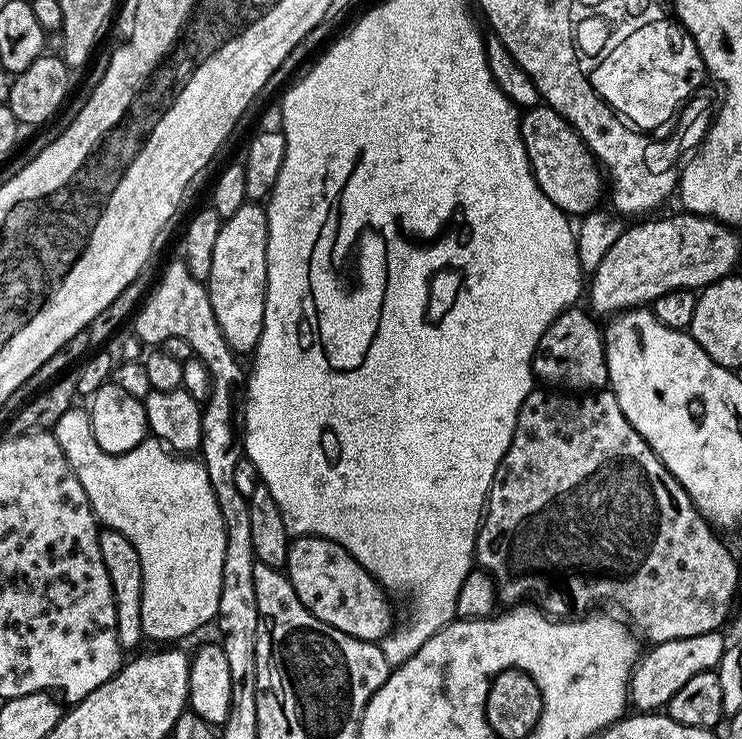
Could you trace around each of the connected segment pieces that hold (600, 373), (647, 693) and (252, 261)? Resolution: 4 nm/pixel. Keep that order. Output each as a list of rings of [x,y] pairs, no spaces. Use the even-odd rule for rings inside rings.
[[[583,307],[567,308],[542,334],[532,356],[532,374],[541,385],[572,394],[587,394],[609,387],[608,363],[604,353],[604,334],[597,317]]]
[[[717,630],[706,634],[694,634],[694,638],[674,638],[670,642],[652,644],[637,660],[632,670],[630,685],[630,704],[641,712],[655,712],[663,709],[694,678],[694,674],[702,674],[719,669],[720,660],[724,657],[726,647],[725,633]]]
[[[246,202],[230,214],[230,218],[222,221],[218,230],[218,238],[214,242],[214,258],[210,265],[210,274],[206,281],[210,306],[214,310],[214,318],[218,318],[218,330],[222,330],[222,338],[237,354],[255,353],[256,344],[262,338],[262,326],[266,314],[266,250],[268,249],[268,210],[263,203]]]

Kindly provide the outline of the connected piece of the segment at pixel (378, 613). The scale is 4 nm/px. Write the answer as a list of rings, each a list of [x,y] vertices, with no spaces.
[[[297,536],[289,543],[286,565],[294,594],[322,622],[359,640],[379,642],[392,631],[392,604],[389,593],[356,561],[341,544],[321,536]]]

